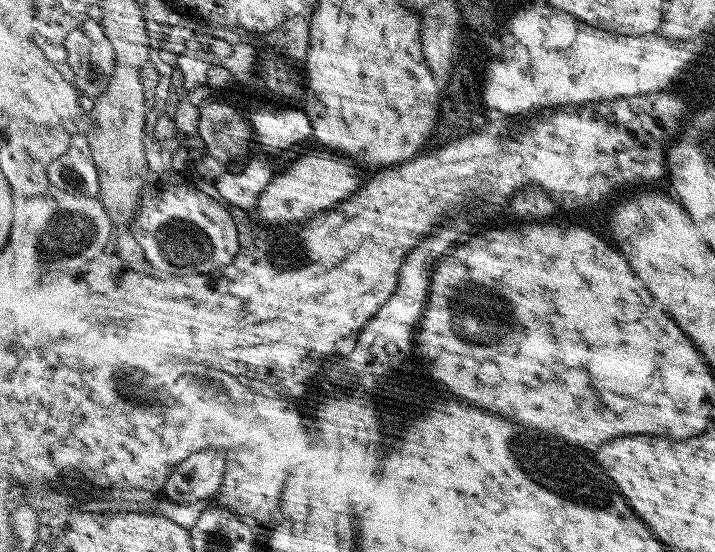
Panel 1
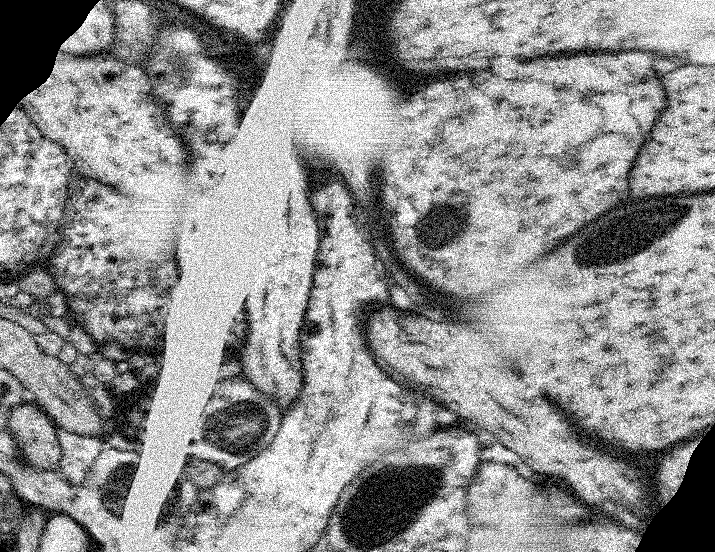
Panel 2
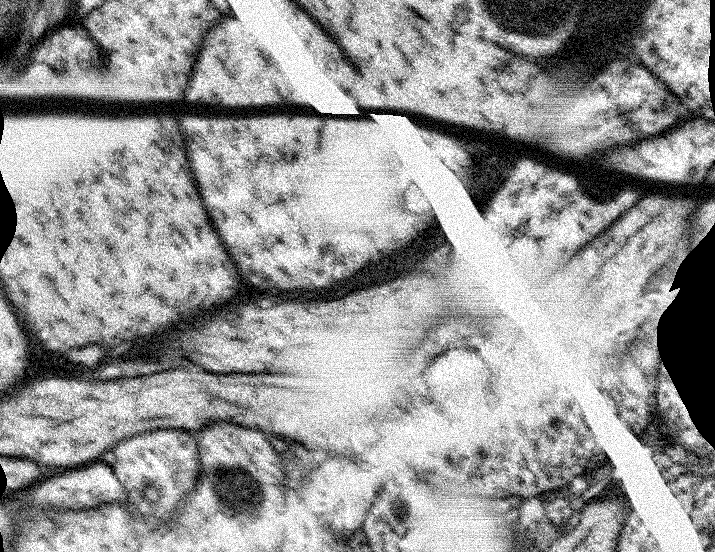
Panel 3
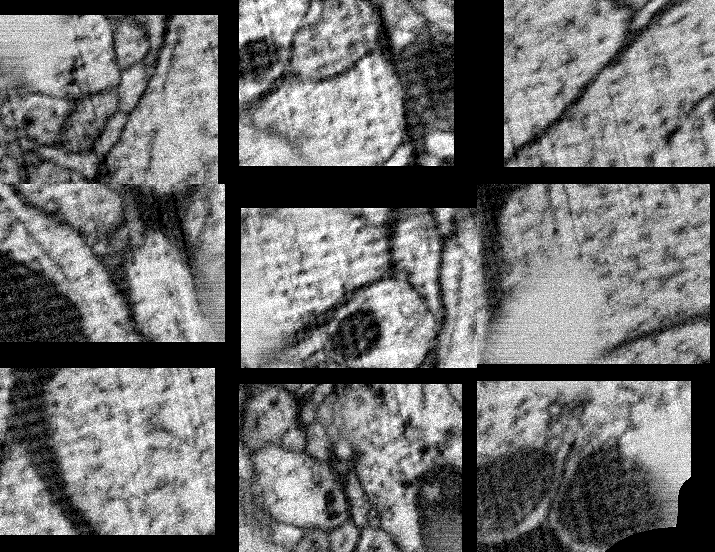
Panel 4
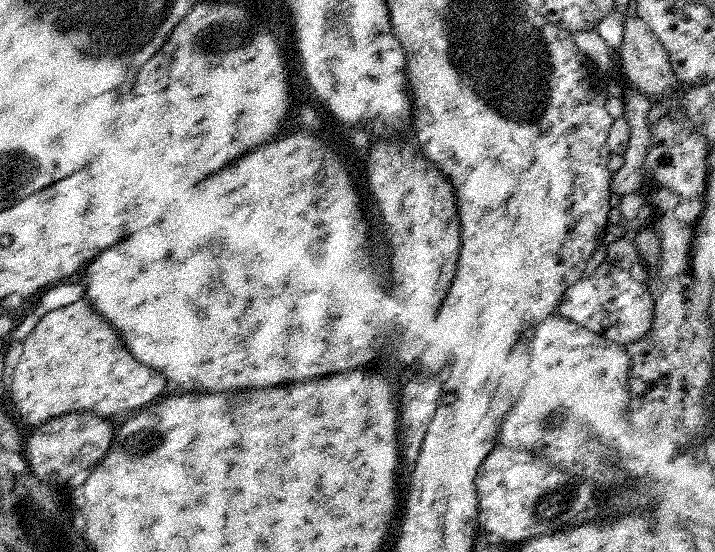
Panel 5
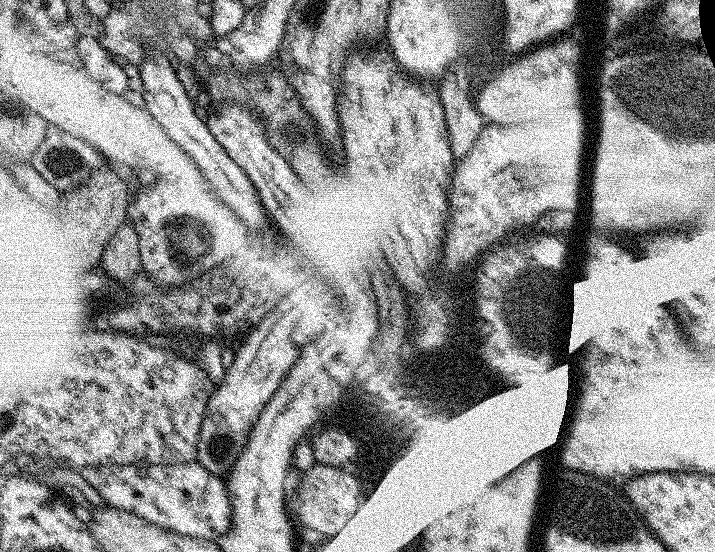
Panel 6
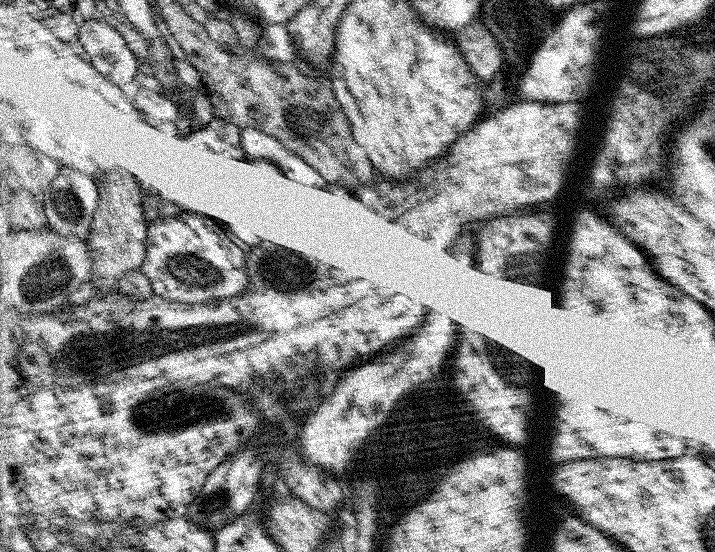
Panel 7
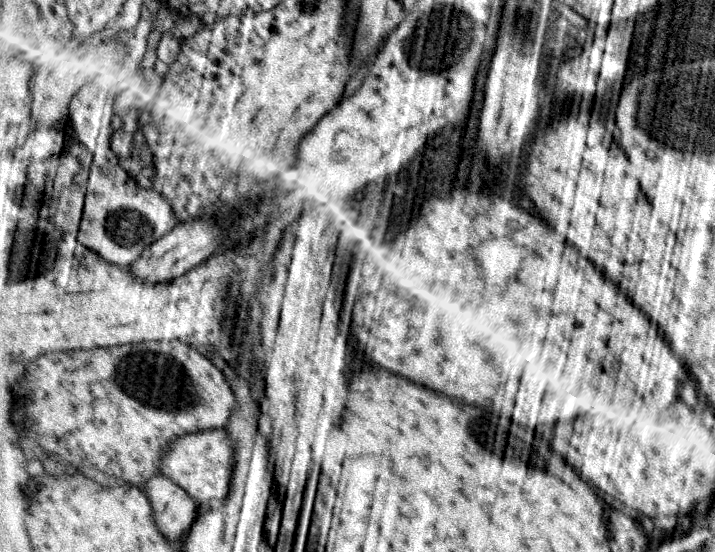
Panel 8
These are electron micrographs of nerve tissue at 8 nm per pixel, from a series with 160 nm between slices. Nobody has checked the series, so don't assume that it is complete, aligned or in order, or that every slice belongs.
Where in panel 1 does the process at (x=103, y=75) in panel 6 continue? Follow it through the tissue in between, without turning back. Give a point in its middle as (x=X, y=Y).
(x=89, y=54)

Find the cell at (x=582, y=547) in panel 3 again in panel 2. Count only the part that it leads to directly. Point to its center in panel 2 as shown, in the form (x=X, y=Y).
(x=35, y=431)

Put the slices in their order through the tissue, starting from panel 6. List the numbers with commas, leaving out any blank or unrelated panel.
6, 7, 1, 2, 8, 3, 5, 4

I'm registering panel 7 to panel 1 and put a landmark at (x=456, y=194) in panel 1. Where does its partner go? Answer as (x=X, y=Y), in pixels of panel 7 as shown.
(x=492, y=164)

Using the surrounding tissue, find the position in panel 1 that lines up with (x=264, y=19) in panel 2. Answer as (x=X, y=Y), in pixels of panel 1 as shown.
(x=534, y=75)

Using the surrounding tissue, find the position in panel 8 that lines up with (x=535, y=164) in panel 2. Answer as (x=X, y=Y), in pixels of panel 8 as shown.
(x=550, y=358)

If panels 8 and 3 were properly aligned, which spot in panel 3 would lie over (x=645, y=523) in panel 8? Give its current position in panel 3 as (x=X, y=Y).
(x=67, y=27)

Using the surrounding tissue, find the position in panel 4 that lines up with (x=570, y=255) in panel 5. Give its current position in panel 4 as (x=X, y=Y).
(x=123, y=175)

